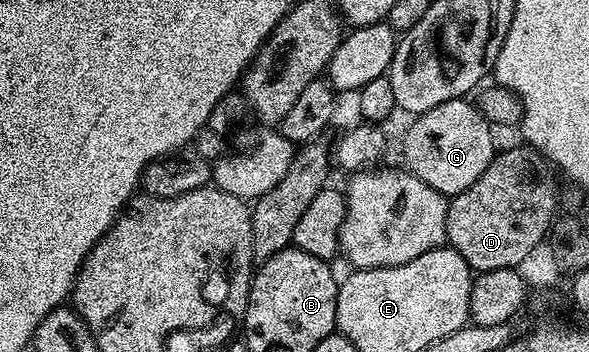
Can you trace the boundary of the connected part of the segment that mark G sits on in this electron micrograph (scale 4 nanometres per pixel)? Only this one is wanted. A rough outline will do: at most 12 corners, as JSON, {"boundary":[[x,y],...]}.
{"boundary":[[469,98],[411,123],[405,170],[447,197],[496,154],[495,128]]}

